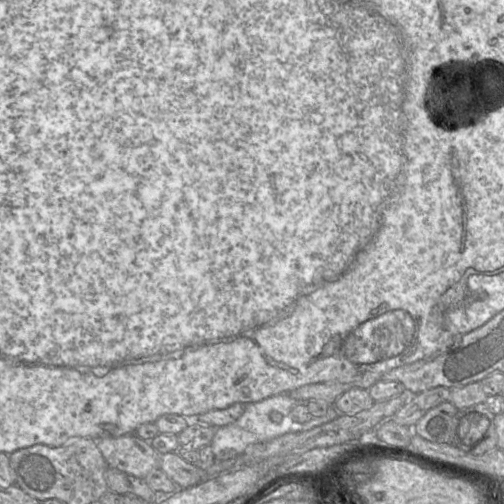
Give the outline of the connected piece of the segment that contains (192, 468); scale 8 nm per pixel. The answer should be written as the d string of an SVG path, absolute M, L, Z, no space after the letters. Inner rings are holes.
M177 452L160 454L160 468L178 488L191 487L205 478L205 471L202 468L185 461Z

